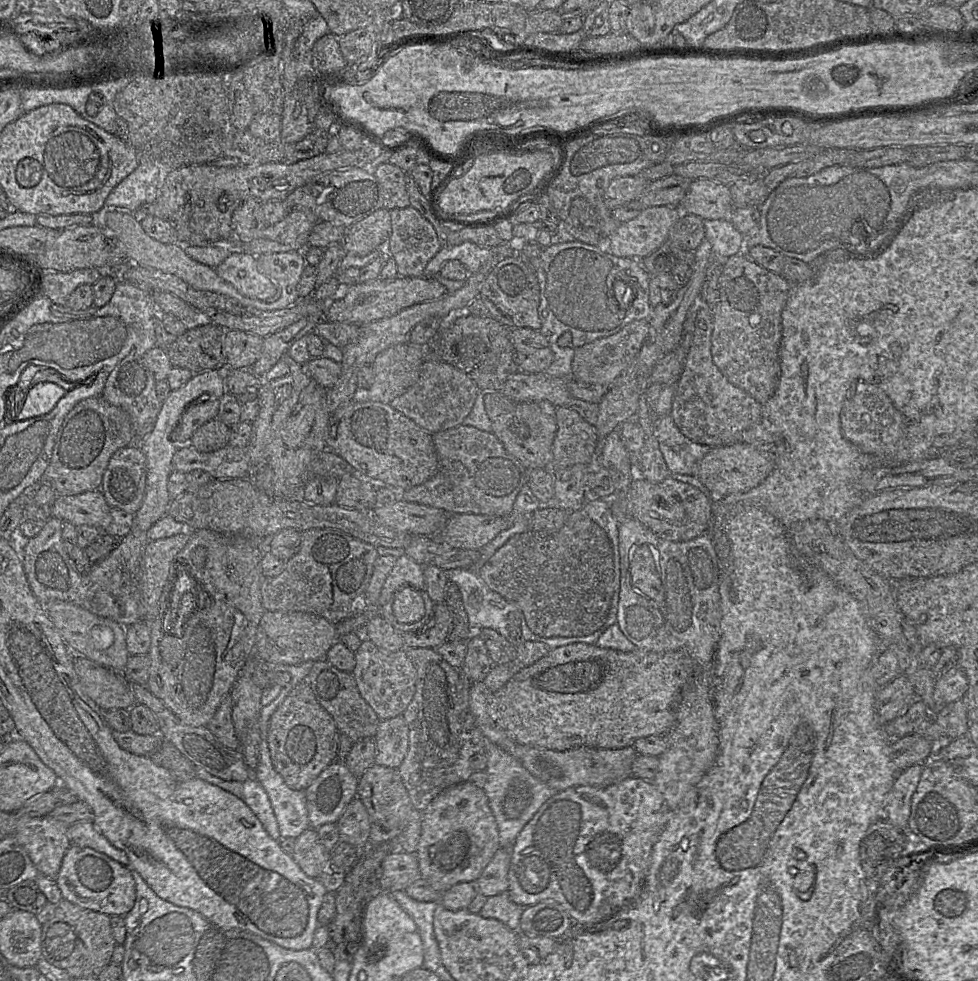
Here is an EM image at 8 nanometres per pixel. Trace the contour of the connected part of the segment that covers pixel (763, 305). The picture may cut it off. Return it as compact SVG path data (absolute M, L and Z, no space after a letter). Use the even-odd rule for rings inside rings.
M745 251L726 259L719 278L719 302L713 309L711 355L735 386L761 404L774 394L780 374L781 314L792 284L749 258Z

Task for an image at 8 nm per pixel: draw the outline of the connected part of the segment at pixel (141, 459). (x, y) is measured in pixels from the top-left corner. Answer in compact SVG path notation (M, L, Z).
M139 444L118 449L110 458L100 490L111 508L135 514L146 488L146 457Z

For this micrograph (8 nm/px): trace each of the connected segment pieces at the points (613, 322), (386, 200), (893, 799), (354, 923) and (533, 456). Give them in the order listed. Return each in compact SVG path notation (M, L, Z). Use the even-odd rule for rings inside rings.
M602 238L599 245L581 241L551 243L540 257L541 266L536 270L540 286L539 331L547 337L554 354L552 363L546 369L548 375L572 377L576 348L615 334L632 321L649 318L652 310L649 302L651 275L640 260L608 253L607 240ZM628 287L632 289L633 299L627 312L624 312L615 306L615 302L624 307L622 300L627 295Z
M387 162L377 167L375 173L382 186L383 208L391 211L410 206L406 189L406 173L399 167Z
M915 764L901 771L887 796L885 817L901 830L908 829L911 799L920 781L922 770L923 764Z
M396 841L388 844L377 844L361 856L348 871L343 885L335 892L336 914L328 925L330 939L326 947L333 953L336 960L352 963L354 956L362 944L362 921L367 903L382 892L380 886L381 865L385 857L396 849Z
M491 391L484 399L492 432L527 469L545 468L553 459L557 431L556 406L549 401L514 401L502 391Z

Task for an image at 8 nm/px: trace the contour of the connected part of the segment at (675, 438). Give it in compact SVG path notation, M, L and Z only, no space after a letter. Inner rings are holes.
M671 414L656 420L654 436L671 473L693 475L694 465L713 448L686 437Z

